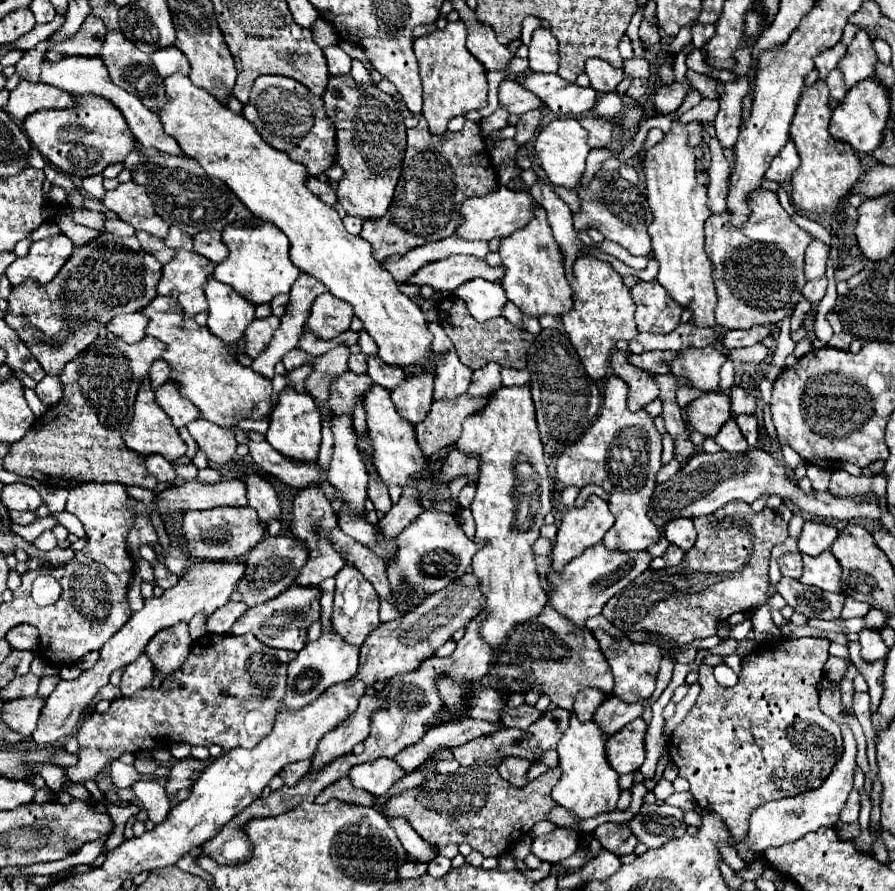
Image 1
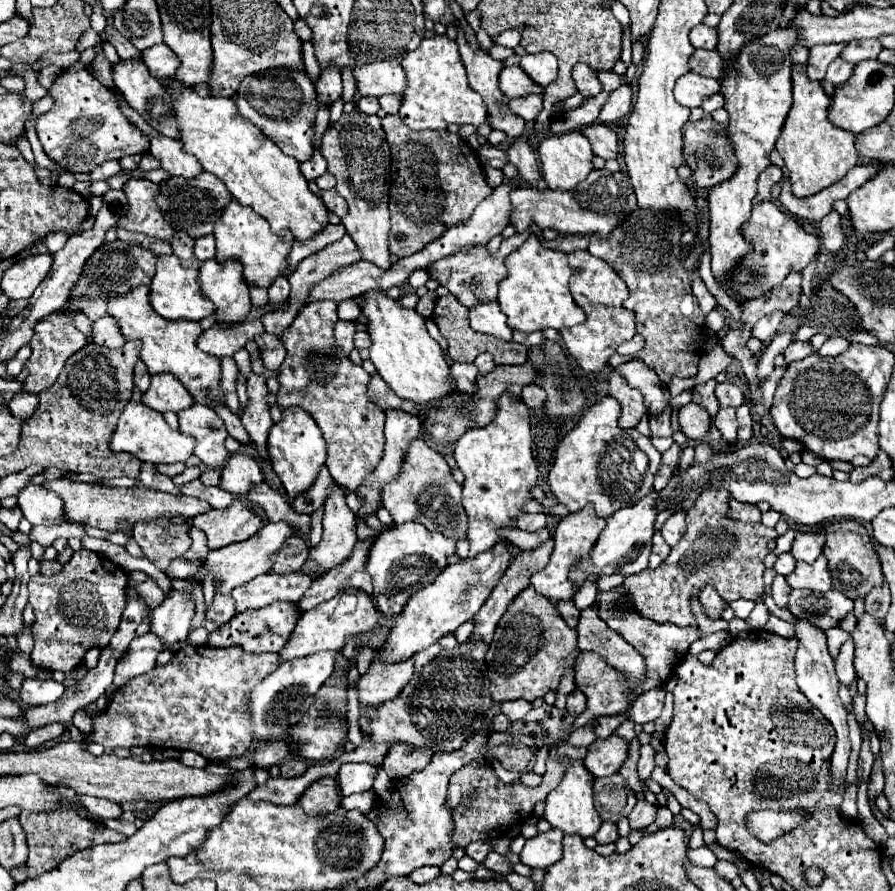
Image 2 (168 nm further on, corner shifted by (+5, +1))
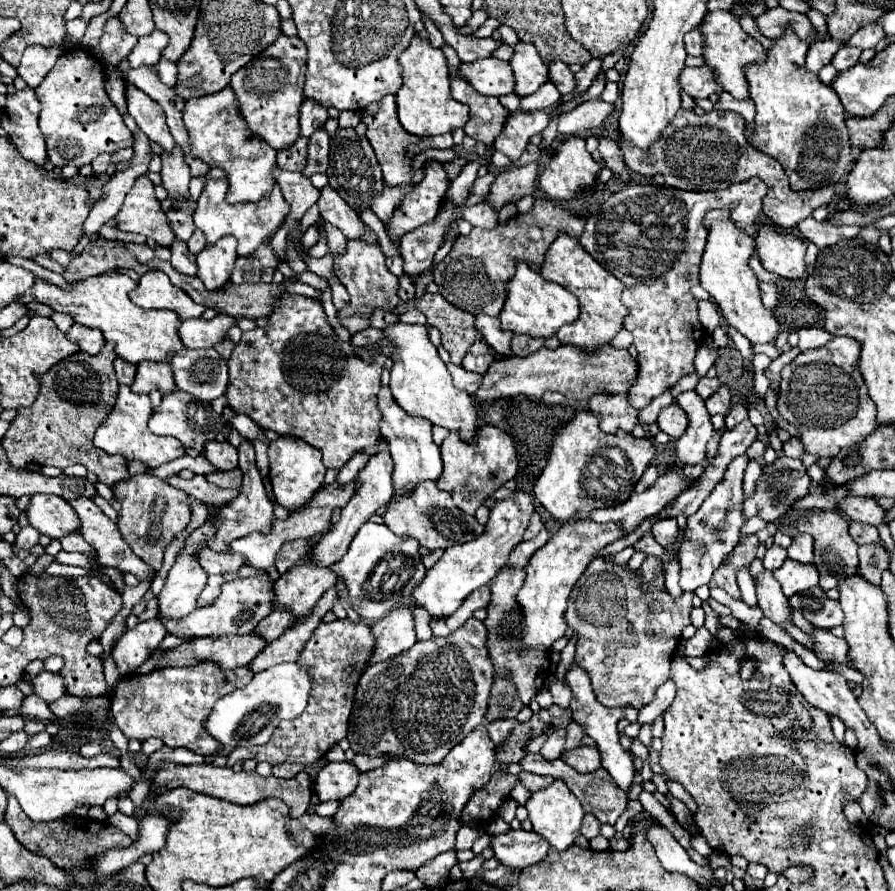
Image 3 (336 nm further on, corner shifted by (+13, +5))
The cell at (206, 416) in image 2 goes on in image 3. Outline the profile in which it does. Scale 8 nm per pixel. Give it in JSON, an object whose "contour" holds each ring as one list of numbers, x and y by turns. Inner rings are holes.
{"contour":[[175,390,167,396,163,396,159,408,153,410,149,418,149,430,157,436,173,436,177,438,185,448,195,448,203,452,205,442,215,440,215,436,223,430,223,418,211,408,211,404,191,398,191,394]]}

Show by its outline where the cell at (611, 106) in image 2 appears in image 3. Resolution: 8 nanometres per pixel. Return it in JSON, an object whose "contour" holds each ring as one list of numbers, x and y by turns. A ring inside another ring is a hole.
{"contour":[[589,100,581,106,577,106,571,112,563,112,559,116,557,132,561,136,577,136,583,134,583,130,599,128,603,120,613,112,613,104,601,102,601,100]]}

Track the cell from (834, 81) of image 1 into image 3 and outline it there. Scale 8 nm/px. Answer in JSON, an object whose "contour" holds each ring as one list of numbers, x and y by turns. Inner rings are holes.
{"contour":[[843,46,843,48,835,54,835,58,833,58,831,64,833,64,839,72,843,72,843,70,847,70,847,68,851,68,851,66,855,66,855,64,859,62,861,52,863,52,863,50,859,50,857,46]]}

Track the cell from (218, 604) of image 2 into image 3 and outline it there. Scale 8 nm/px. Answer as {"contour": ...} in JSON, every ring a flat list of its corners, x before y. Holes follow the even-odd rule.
{"contour":[[209,576,209,582,207,586,203,588,201,596,197,598,197,608,203,608,203,606,209,606,211,602,215,602,215,598,221,594,221,584,223,584,223,576]]}

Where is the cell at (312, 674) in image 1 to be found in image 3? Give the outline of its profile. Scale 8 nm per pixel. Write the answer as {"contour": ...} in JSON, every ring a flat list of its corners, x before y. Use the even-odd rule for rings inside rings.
{"contour":[[277,664,263,672,257,672,253,680,239,690,219,698,205,720,205,730,215,738,225,752,231,752,239,746,261,746,265,744,281,720,297,718,309,698,311,680,307,668,299,664]]}

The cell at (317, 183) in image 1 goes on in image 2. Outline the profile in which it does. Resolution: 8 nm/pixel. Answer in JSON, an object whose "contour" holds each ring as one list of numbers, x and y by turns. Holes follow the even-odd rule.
{"contour":[[323,190,321,200,329,208,329,212,335,212,339,218,343,218,347,214,347,202,335,190]]}

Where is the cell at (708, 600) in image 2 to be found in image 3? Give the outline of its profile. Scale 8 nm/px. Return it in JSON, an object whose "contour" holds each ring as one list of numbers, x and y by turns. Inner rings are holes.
{"contour":[[741,454,739,458,733,458,719,486,715,486,715,490,705,498,701,508,693,516,687,518,687,528,685,528,681,550,679,550,679,564,681,564,679,586,683,590,693,592,695,588,707,584,713,572,721,566,723,556,727,556,739,542,739,530,745,524,745,518,741,514,745,468,747,468,745,454]]}

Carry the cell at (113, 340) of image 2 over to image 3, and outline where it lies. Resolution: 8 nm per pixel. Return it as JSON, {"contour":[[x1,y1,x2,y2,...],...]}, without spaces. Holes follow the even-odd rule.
{"contour":[[73,324,71,330,65,334,71,342,75,342,79,346,79,350,87,352,87,354,99,354,99,350,103,348,105,340,103,340,103,334,101,330,95,330,95,328,87,328,87,326,81,326,81,324]]}

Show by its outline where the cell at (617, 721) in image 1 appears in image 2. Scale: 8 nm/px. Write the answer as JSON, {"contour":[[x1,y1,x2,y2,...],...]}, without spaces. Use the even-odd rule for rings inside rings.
{"contour":[[591,720,587,722,585,726,577,728,571,736,569,736,569,744,573,746,591,746,595,742,595,726,597,726,597,720]]}

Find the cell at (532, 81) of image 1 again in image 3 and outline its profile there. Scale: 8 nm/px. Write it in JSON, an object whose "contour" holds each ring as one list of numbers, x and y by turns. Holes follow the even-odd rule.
{"contour":[[483,58,471,64,461,62,459,72,473,86,473,90,485,96,503,96,513,92,515,86,509,62,499,58]]}

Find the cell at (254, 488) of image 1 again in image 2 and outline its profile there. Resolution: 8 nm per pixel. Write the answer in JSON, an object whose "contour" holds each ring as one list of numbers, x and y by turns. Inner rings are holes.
{"contour":[[233,454,221,470,219,488,233,496,247,496,251,486,263,482,263,472,257,460,249,454]]}

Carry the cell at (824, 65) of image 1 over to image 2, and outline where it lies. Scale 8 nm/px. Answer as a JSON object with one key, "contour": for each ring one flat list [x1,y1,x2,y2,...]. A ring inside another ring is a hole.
{"contour":[[821,44,821,46,813,46,809,50,809,62,807,62,807,76,811,80,823,80,827,66,839,58,841,50,845,48,845,44]]}

